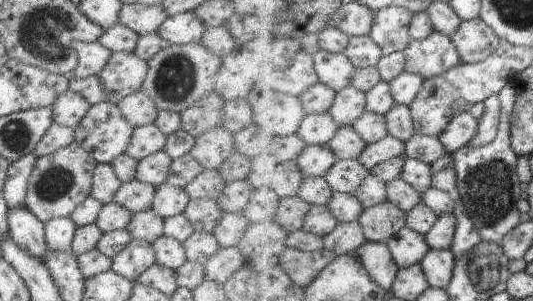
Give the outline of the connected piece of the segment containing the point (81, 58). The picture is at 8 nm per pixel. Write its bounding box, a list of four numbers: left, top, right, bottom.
[71,42,112,79]

